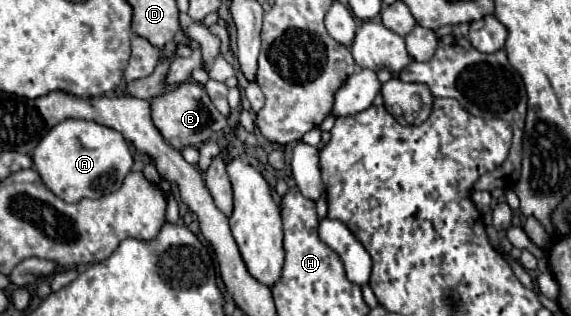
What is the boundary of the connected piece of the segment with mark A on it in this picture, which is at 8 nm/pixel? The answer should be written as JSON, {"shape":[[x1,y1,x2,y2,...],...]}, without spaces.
{"shape":[[63,120,53,126,33,152,33,164,43,184,65,202,101,198,113,194,133,166,133,156,125,138,107,126,89,120]]}

